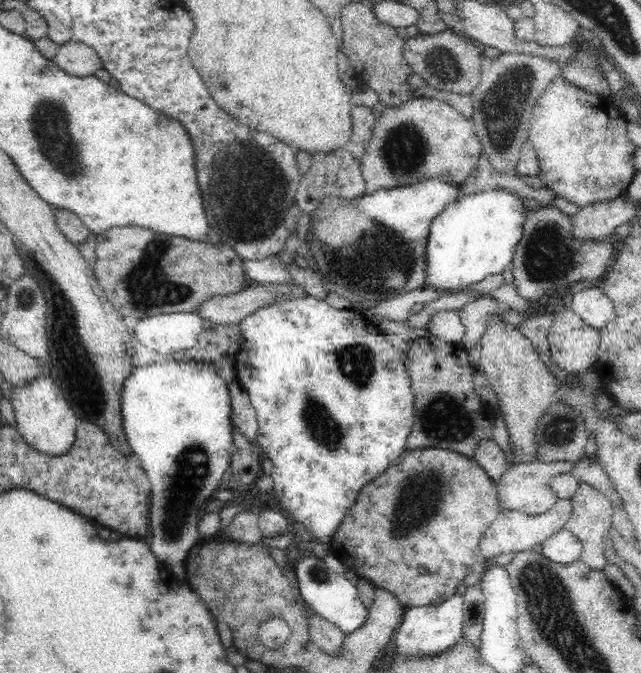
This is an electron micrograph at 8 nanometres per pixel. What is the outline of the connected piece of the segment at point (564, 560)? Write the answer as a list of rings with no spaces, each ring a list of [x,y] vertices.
[[[565,528],[543,542],[541,555],[550,563],[569,566],[581,561],[581,550],[581,542]]]

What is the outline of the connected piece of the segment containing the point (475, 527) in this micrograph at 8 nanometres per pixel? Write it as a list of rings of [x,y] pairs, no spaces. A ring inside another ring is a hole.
[[[435,448],[404,452],[384,474],[379,474],[378,477],[373,478],[360,489],[360,492],[356,495],[356,500],[348,509],[336,530],[333,530],[331,541],[329,542],[330,553],[336,559],[339,559],[347,570],[354,571],[357,576],[368,580],[376,588],[381,588],[395,596],[405,609],[440,606],[440,604],[444,604],[454,594],[458,593],[458,586],[464,582],[464,578],[475,571],[476,562],[480,560],[480,539],[484,536],[484,532],[492,526],[500,511],[496,486],[478,463],[472,458],[466,458],[463,454]]]

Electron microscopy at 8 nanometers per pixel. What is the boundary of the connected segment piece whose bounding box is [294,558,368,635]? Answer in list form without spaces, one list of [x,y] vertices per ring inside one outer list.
[[[304,558],[294,566],[294,574],[298,580],[301,600],[324,620],[336,625],[345,635],[363,625],[368,610],[360,602],[357,588],[346,577],[330,571],[324,560]]]

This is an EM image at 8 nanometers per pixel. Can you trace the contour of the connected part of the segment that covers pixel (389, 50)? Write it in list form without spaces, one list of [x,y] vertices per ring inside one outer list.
[[[350,2],[344,6],[340,13],[341,22],[341,44],[340,48],[346,56],[356,74],[356,80],[359,84],[366,83],[370,89],[378,93],[379,101],[388,107],[400,106],[402,103],[410,100],[408,93],[410,86],[406,83],[406,76],[410,74],[411,68],[403,61],[402,47],[405,39],[396,36],[396,28],[390,28],[385,24],[380,24],[375,17],[370,2]]]

